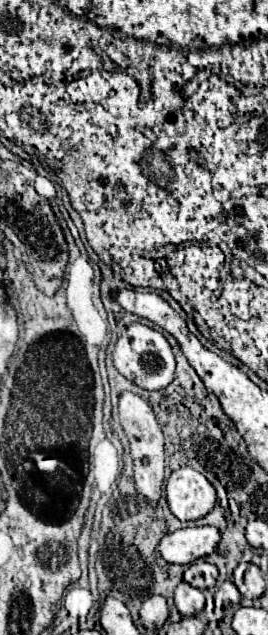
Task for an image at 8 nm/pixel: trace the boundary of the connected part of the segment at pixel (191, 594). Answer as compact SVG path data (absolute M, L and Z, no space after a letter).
M180 582L174 592L176 608L182 616L194 616L204 608L204 594L198 588L192 588L188 582Z

